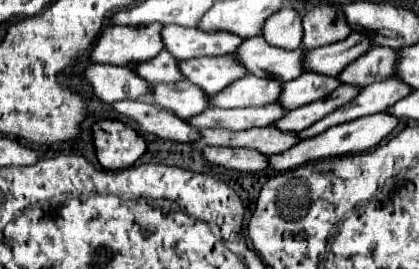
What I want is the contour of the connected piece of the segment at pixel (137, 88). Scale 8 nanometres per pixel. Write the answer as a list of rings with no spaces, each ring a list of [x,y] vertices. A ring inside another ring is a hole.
[[[90,65],[86,69],[86,79],[94,93],[106,101],[116,103],[124,99],[142,99],[152,95],[152,85],[142,77],[136,77],[130,67],[118,65]]]

